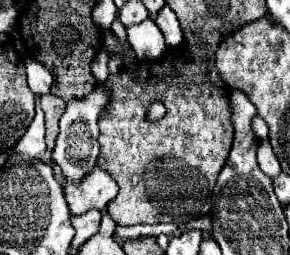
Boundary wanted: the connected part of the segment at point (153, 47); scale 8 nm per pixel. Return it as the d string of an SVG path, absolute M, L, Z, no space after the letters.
M149 18L137 26L129 26L127 36L139 60L159 60L167 50L163 32Z

